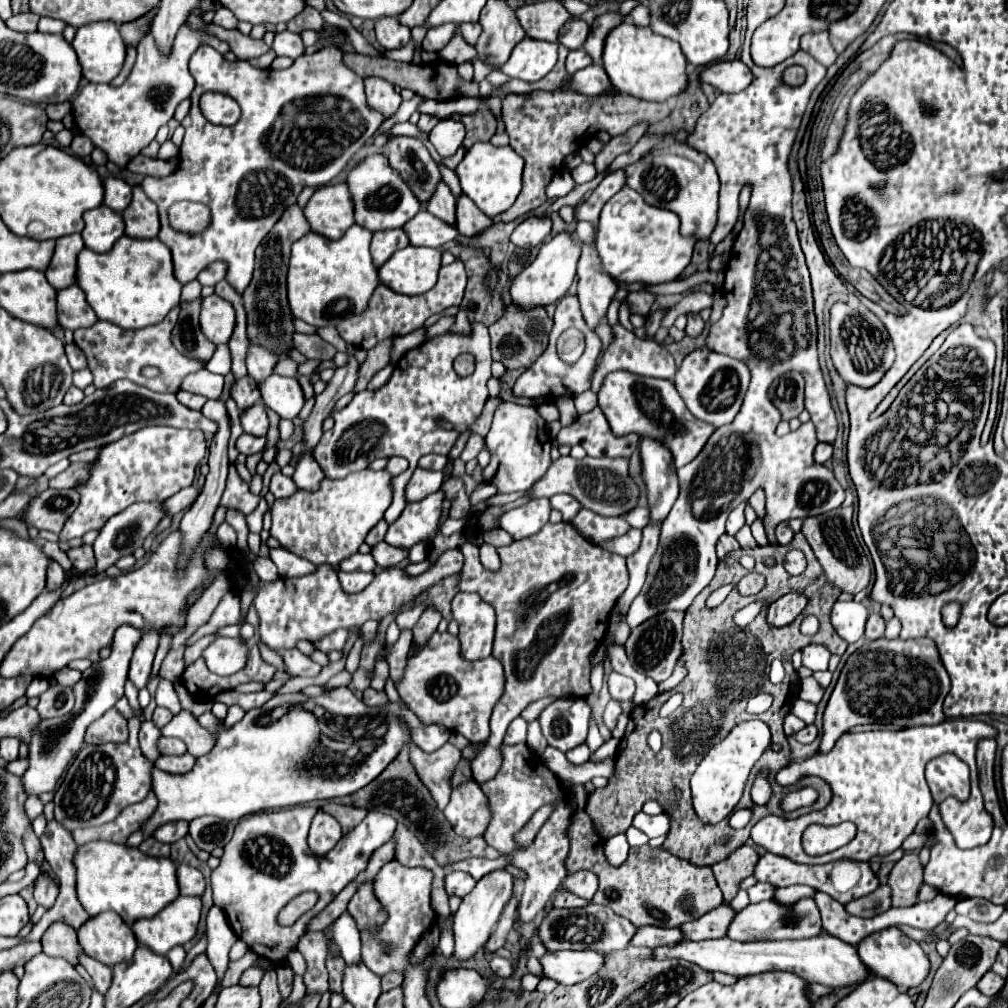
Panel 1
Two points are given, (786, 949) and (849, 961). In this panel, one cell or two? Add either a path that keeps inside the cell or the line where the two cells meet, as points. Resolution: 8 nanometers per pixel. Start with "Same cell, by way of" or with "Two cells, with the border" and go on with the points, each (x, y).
Same cell, by way of (827, 955), (838, 953)

